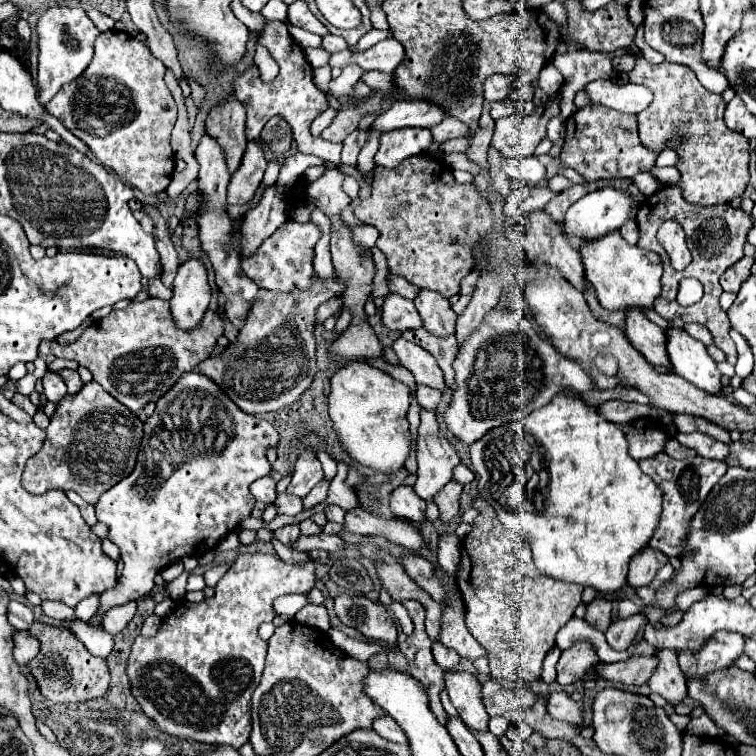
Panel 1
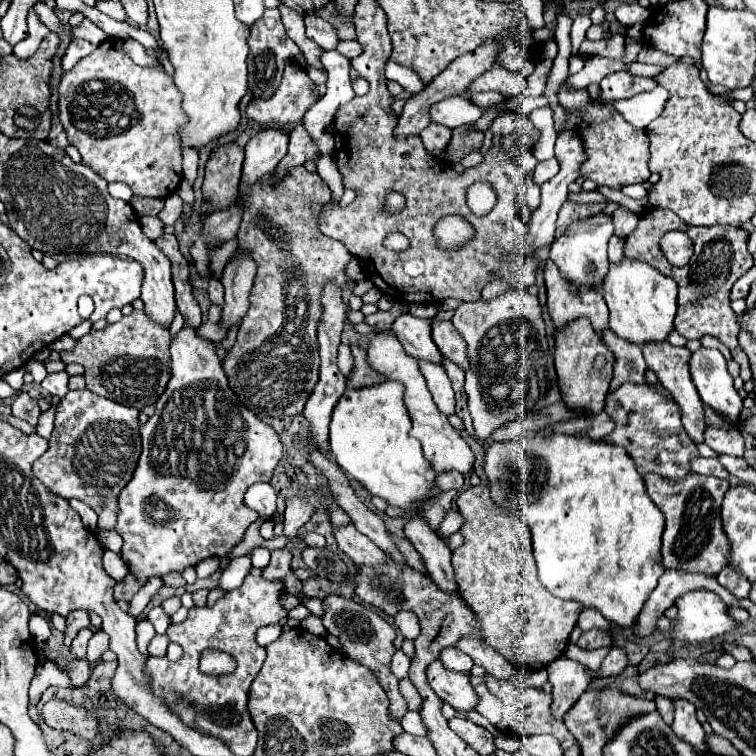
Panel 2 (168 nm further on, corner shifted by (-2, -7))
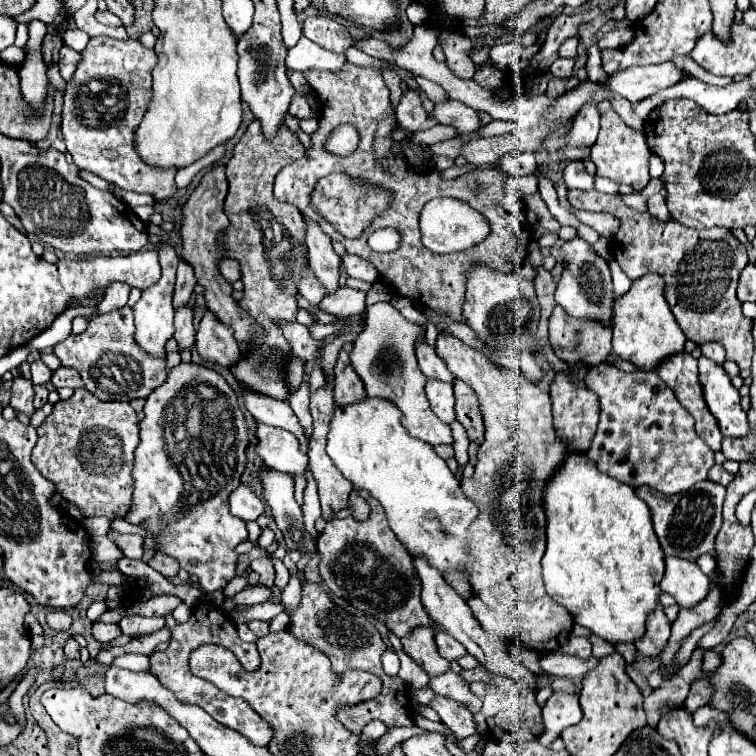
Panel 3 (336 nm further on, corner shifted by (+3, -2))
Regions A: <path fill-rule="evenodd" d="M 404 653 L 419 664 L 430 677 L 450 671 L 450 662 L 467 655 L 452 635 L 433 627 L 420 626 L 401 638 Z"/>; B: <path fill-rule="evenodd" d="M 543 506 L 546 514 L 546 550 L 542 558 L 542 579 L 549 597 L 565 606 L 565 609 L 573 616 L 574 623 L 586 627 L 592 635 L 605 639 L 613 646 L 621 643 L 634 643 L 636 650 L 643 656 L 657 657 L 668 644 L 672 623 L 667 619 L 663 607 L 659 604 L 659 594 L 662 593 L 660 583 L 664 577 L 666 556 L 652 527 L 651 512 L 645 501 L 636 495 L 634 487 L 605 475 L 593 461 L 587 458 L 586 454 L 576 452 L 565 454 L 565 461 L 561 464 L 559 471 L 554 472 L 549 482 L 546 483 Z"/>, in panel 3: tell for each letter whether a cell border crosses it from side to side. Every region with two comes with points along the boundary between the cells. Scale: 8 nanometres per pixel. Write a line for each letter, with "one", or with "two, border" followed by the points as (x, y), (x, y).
A: two, border (436, 630), (434, 632), (436, 649), (449, 662)
B: two, border (658, 603), (646, 618), (644, 634), (633, 642)

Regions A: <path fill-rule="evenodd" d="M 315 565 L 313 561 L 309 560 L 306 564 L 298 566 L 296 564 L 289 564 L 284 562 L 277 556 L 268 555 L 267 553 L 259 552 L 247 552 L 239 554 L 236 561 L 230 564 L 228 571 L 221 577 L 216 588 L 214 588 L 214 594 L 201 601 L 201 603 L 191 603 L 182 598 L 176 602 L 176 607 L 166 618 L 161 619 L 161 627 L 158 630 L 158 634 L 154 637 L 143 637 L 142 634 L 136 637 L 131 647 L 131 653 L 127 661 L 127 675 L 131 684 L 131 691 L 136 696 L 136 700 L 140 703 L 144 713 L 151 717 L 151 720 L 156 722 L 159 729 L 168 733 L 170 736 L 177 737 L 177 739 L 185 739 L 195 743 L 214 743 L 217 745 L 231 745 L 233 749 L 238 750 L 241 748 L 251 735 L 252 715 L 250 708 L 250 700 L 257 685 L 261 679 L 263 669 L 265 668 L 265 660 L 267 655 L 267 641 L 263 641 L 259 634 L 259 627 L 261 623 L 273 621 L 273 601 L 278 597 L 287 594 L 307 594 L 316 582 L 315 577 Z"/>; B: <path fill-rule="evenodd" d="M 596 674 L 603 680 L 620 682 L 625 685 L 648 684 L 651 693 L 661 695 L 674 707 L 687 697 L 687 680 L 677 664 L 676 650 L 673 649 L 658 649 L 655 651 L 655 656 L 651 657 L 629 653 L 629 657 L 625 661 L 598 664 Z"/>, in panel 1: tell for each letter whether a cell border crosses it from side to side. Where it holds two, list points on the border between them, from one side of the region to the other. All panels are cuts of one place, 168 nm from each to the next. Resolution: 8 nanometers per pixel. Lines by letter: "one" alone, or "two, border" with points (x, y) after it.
A: one
B: two, border (654, 656), (658, 659), (657, 665), (647, 683)

